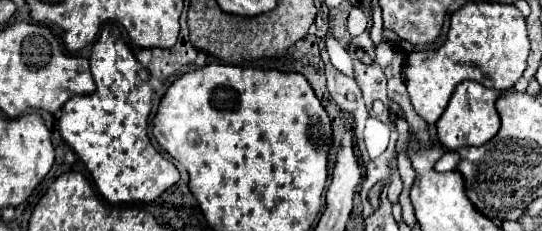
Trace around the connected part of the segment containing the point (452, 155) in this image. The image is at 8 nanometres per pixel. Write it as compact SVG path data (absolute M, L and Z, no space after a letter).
M446 152L438 162L436 162L436 170L446 172L446 170L454 170L458 166L458 154L456 152Z

